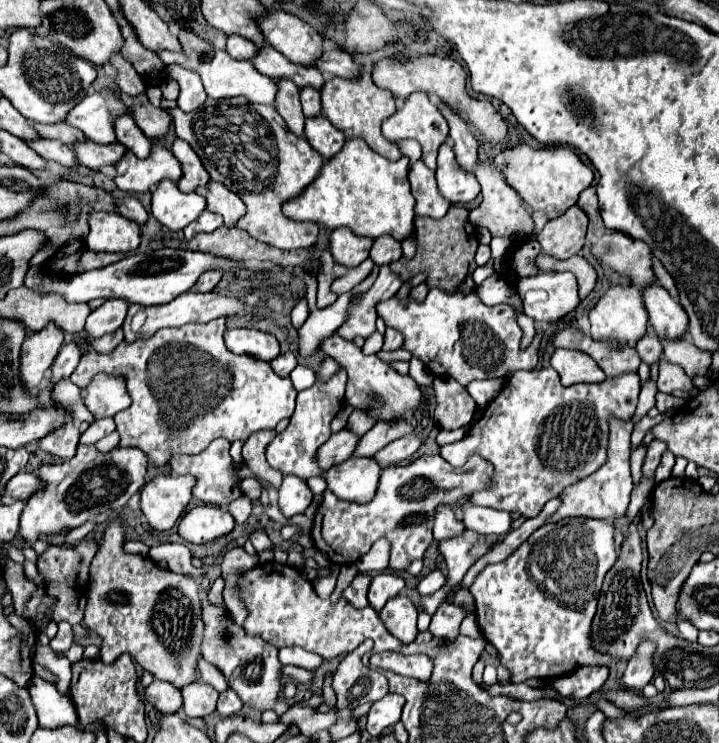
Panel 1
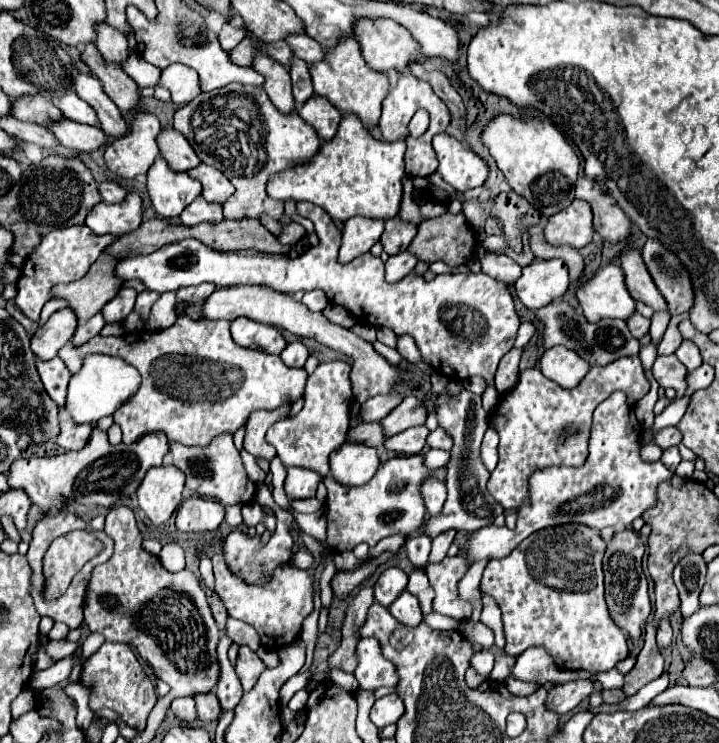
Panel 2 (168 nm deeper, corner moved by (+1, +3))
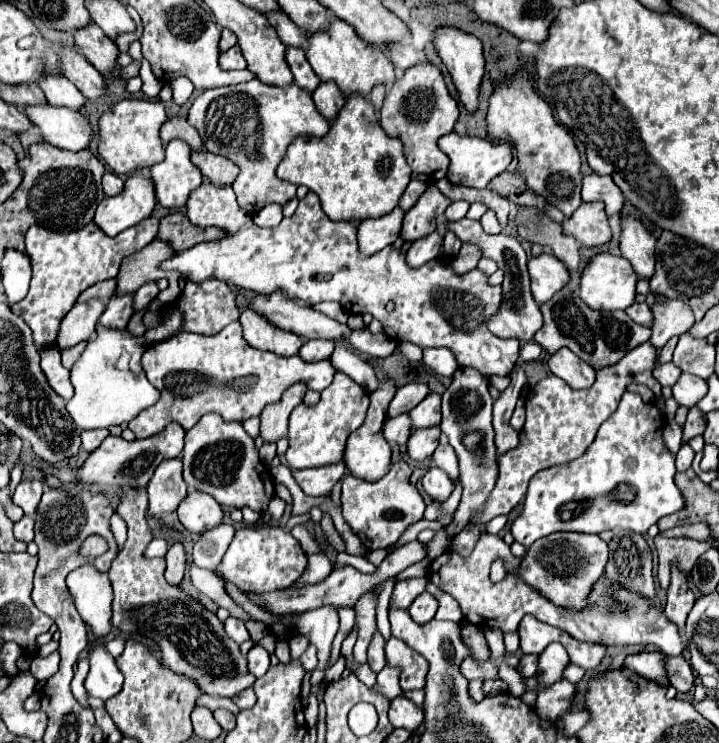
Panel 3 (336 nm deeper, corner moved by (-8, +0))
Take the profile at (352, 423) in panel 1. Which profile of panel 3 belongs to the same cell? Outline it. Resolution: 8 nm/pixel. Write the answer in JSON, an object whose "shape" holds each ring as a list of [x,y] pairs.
{"shape":[[[413,383],[413,385],[405,385],[405,387],[399,387],[395,397],[391,399],[389,403],[389,409],[387,409],[387,417],[397,417],[401,413],[407,413],[411,411],[411,407],[419,405],[429,393],[429,387],[423,385],[423,383]]]}

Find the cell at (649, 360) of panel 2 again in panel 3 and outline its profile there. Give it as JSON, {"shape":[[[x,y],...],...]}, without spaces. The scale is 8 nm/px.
{"shape":[[[665,299],[663,303],[655,303],[653,307],[653,325],[651,325],[651,345],[655,349],[663,349],[665,343],[677,335],[687,333],[695,323],[689,307],[683,307],[679,301]]]}

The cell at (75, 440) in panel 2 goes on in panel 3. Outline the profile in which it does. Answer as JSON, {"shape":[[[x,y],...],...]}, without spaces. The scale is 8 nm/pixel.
{"shape":[[[107,429],[81,431],[81,447],[83,447],[87,453],[91,453],[91,451],[95,451],[95,449],[101,445],[101,441],[103,441],[107,435],[109,435]]]}

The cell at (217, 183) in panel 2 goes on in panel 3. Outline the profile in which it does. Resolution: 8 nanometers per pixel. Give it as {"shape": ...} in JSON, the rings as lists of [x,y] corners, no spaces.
{"shape":[[[191,151],[191,161],[213,185],[219,187],[233,185],[239,175],[239,167],[235,167],[235,163],[221,155],[211,155],[209,151]]]}

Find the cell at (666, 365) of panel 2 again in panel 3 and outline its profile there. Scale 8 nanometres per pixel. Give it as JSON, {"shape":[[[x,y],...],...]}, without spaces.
{"shape":[[[661,363],[661,365],[657,365],[655,367],[655,371],[653,371],[653,377],[665,387],[673,387],[677,381],[679,381],[679,377],[681,377],[681,369],[675,365],[675,363]]]}

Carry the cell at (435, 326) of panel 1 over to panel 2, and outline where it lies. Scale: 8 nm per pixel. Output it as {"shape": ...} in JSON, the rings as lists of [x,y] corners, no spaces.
{"shape":[[[296,202],[296,212],[308,220],[312,220],[314,230],[320,238],[318,246],[308,248],[304,254],[296,258],[288,258],[284,254],[264,254],[258,250],[238,250],[238,252],[220,252],[214,250],[200,240],[188,238],[182,242],[166,244],[160,250],[146,254],[146,256],[128,256],[126,260],[120,260],[116,266],[116,276],[122,280],[132,280],[138,278],[146,284],[148,290],[154,292],[170,292],[178,290],[182,286],[192,286],[192,284],[202,284],[202,282],[214,282],[218,288],[224,286],[242,286],[242,284],[266,284],[278,292],[294,294],[294,292],[310,292],[310,290],[324,290],[330,304],[346,308],[358,322],[370,324],[376,328],[390,328],[398,336],[410,334],[426,364],[430,364],[436,372],[448,376],[450,380],[468,380],[472,376],[482,376],[488,382],[488,390],[482,396],[486,412],[492,412],[498,406],[500,394],[494,388],[494,372],[498,368],[500,358],[514,346],[514,338],[520,326],[520,318],[514,310],[512,294],[510,294],[510,284],[494,280],[486,274],[438,274],[434,280],[424,280],[424,276],[410,272],[408,276],[402,278],[402,282],[388,284],[384,280],[384,262],[380,256],[364,254],[350,264],[338,264],[338,248],[340,248],[340,230],[338,226],[326,216],[326,210],[306,204],[306,202]]]}

